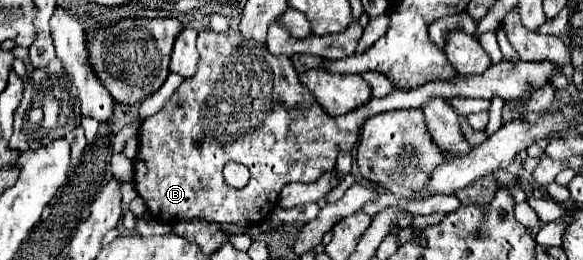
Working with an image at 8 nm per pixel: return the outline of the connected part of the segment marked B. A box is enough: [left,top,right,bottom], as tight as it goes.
[134,29,560,225]

